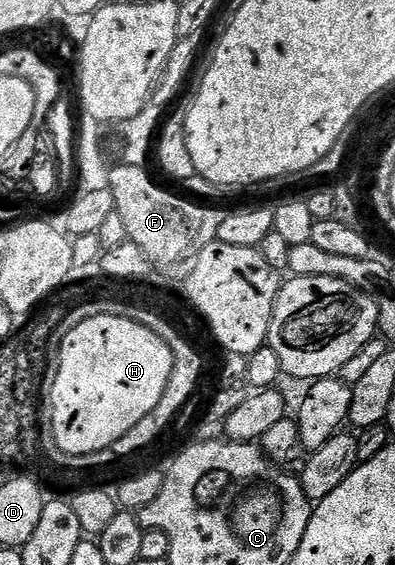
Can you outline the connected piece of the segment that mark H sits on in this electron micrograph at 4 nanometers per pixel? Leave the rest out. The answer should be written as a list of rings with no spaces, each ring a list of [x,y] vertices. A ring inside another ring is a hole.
[[[98,315],[78,323],[64,337],[58,350],[56,378],[50,381],[50,404],[52,407],[52,430],[58,447],[70,455],[90,455],[110,449],[130,427],[142,423],[158,399],[166,391],[172,374],[173,358],[170,347],[150,327],[142,327],[118,315]]]

